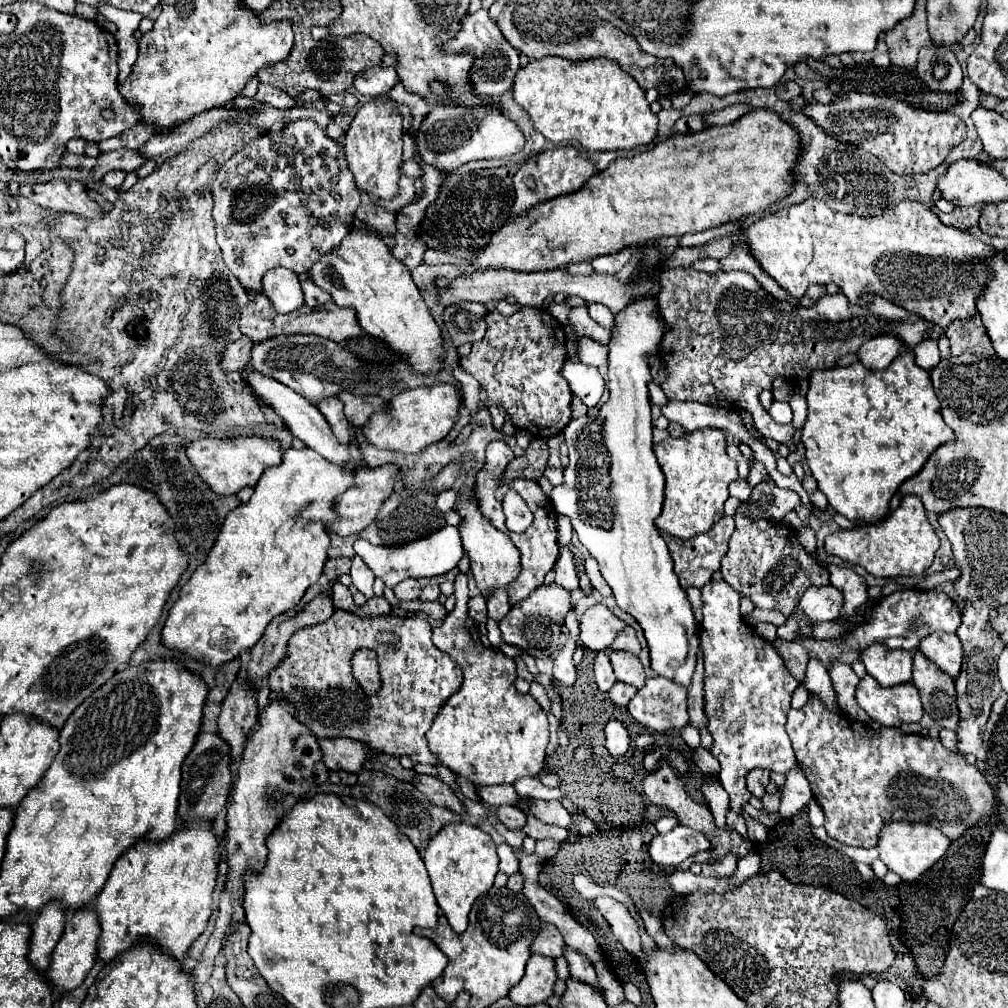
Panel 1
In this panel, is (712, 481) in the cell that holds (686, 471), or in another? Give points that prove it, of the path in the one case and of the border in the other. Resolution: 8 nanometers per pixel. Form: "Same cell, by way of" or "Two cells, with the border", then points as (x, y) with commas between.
Same cell, by way of (713, 478)

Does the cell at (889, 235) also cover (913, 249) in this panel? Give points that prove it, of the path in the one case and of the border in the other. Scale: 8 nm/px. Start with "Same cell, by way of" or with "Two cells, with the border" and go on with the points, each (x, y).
Same cell, by way of (907, 244)

